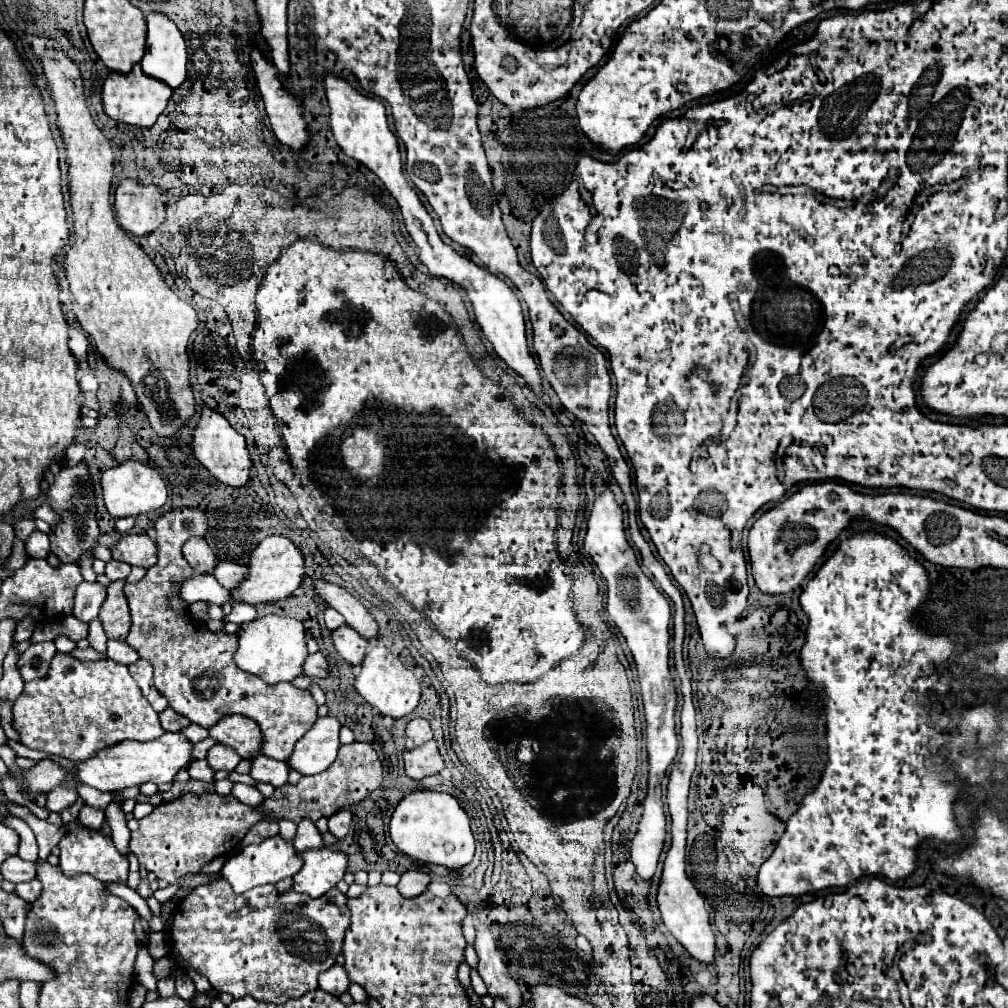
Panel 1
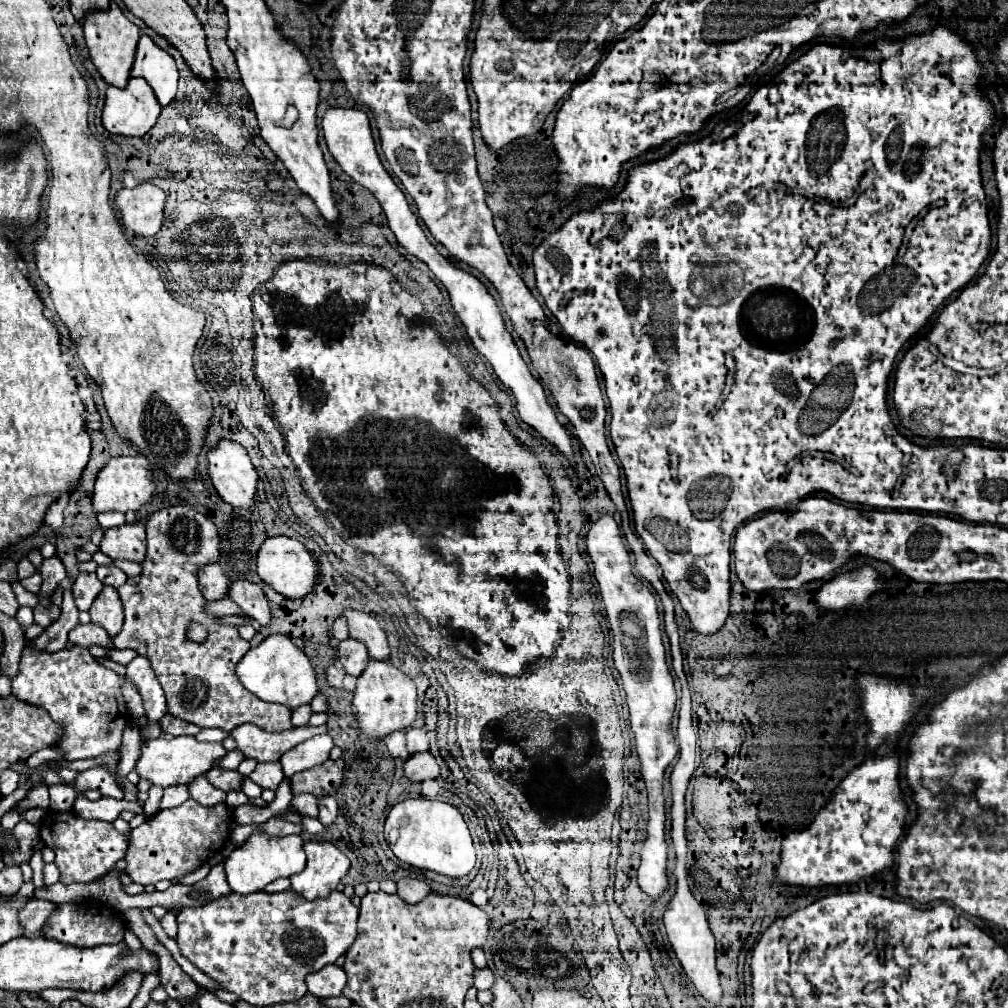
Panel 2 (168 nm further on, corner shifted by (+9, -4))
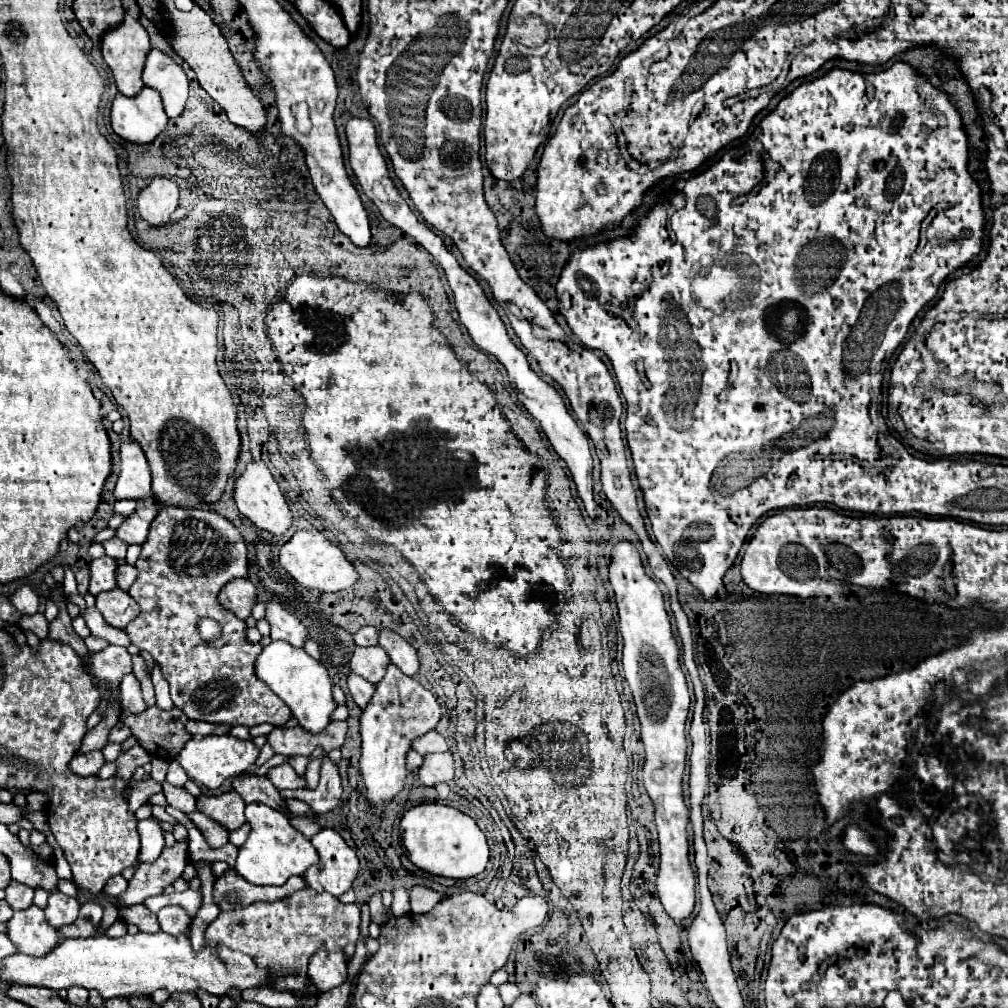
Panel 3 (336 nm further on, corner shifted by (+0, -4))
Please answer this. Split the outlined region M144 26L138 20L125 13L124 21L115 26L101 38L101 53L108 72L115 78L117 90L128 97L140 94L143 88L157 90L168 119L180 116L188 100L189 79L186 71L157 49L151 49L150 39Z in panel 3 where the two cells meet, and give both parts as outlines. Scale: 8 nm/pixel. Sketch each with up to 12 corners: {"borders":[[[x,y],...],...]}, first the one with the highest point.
{"borders":[[[124,21],[101,38],[101,53],[117,90],[143,90],[150,53],[144,26]],[[150,49],[144,87],[157,90],[168,119],[180,116],[190,76]]]}

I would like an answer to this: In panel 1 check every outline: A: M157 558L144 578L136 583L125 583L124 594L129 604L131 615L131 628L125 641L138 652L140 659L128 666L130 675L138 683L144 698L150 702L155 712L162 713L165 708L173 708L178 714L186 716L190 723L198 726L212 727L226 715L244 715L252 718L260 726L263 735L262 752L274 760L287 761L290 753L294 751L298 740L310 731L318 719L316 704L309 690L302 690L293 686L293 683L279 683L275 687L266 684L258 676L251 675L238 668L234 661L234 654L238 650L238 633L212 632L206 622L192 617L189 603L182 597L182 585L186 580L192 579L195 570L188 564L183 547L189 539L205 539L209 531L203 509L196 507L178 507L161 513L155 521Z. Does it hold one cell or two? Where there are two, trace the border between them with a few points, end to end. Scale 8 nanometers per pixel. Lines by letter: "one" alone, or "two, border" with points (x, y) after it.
A: two, border (140, 658), (143, 658), (151, 666), (153, 684), (167, 700), (169, 706)

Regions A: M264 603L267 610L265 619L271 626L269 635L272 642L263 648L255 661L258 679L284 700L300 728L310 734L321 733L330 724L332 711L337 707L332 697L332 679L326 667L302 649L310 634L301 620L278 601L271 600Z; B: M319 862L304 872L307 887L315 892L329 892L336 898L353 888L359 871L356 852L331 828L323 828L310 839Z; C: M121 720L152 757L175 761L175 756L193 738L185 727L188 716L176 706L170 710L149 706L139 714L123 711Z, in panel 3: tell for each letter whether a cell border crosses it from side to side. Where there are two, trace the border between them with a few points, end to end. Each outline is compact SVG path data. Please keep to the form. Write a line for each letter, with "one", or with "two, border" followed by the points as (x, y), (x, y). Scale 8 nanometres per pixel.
A: two, border (272, 641), (282, 640), (301, 648)
B: one
C: one

